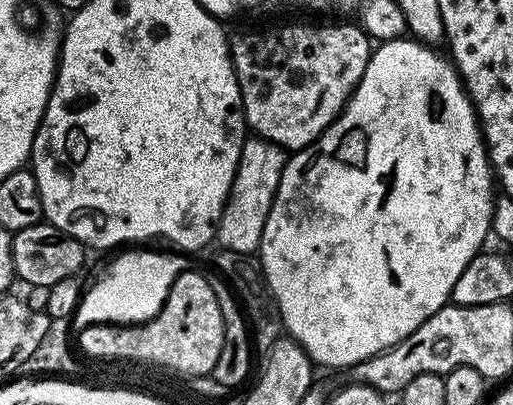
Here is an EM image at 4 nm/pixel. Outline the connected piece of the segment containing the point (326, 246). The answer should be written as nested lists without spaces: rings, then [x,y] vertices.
[[[411,37],[391,39],[388,43],[380,43],[373,50],[372,56],[368,58],[366,69],[362,73],[355,91],[352,92],[352,98],[344,104],[344,110],[336,116],[335,121],[310,146],[303,147],[289,158],[287,165],[284,166],[282,181],[278,181],[278,193],[270,205],[270,213],[266,217],[266,229],[262,229],[258,263],[262,268],[264,278],[268,280],[268,288],[271,289],[272,295],[276,299],[276,304],[280,310],[280,321],[287,338],[298,341],[302,345],[304,352],[312,358],[313,364],[320,366],[321,363],[324,367],[351,369],[356,363],[366,361],[375,355],[381,355],[389,347],[398,345],[403,339],[410,337],[410,333],[414,333],[414,329],[418,329],[418,325],[422,325],[439,307],[445,306],[451,300],[454,281],[458,281],[458,277],[462,277],[462,269],[466,269],[466,265],[470,265],[473,257],[481,254],[482,248],[485,246],[485,244],[483,245],[484,238],[489,238],[492,229],[492,214],[494,213],[494,205],[497,201],[497,196],[495,194],[492,195],[492,183],[494,187],[492,162],[488,160],[488,148],[484,146],[484,135],[480,131],[480,121],[476,117],[476,107],[472,104],[468,90],[465,89],[464,83],[460,80],[460,73],[457,71],[455,63],[452,62],[447,54],[439,55],[436,50],[435,46],[425,46],[425,44]]]

